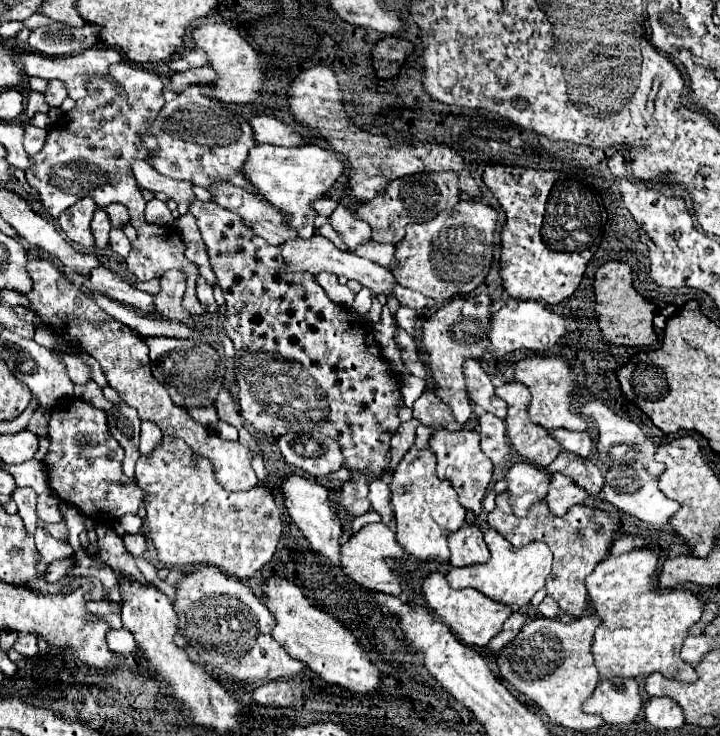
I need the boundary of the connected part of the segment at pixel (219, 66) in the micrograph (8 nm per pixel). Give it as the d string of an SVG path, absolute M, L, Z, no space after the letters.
M198 25L192 31L192 39L194 39L196 47L206 51L208 63L216 71L216 81L210 83L214 99L224 101L224 103L250 103L260 97L258 89L268 79L268 75L264 75L264 71L258 63L258 53L248 45L248 41L242 35L238 35L238 31L234 27Z

